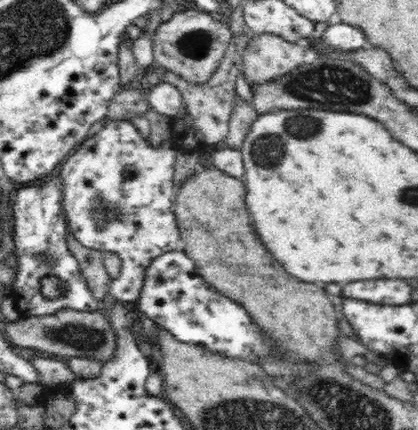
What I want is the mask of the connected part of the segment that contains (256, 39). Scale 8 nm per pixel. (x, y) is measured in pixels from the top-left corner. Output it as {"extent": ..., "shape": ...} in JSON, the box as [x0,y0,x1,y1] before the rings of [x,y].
{"extent":[241,34,304,89],"shape":[[[274,34],[252,36],[242,55],[241,73],[251,89],[272,83],[304,64],[304,51]]]}

